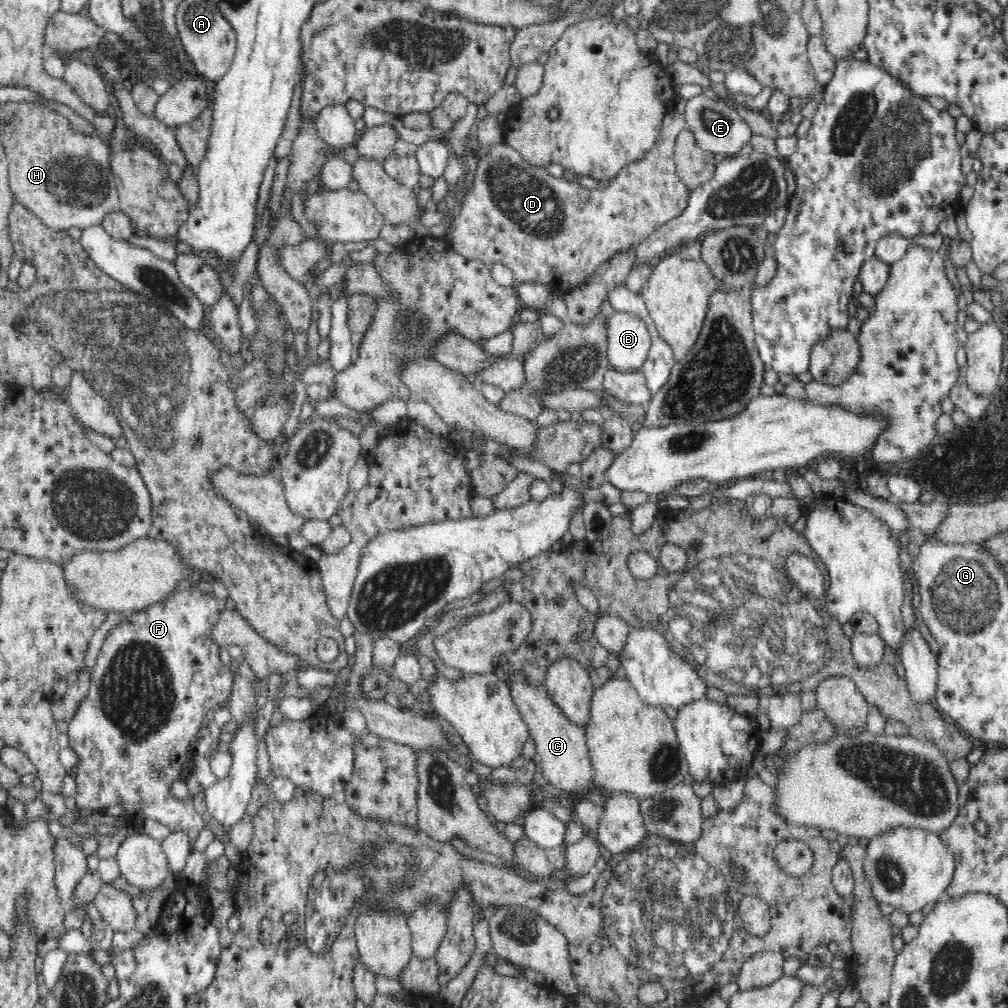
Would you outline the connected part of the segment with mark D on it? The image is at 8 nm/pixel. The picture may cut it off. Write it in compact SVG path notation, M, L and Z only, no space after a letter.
M670 111L664 117L660 140L641 160L629 162L618 176L604 188L578 188L573 182L564 178L554 178L544 167L532 167L522 156L514 154L512 148L504 141L492 148L494 156L484 156L474 172L472 188L466 194L460 212L455 212L456 220L452 221L448 242L458 254L478 258L487 265L504 264L514 273L514 284L539 283L552 284L558 270L572 272L574 283L571 289L581 287L590 281L596 269L606 264L616 255L627 255L634 251L656 229L680 218L682 212L690 206L692 192L678 177L675 164L676 138L687 128L684 113Z

